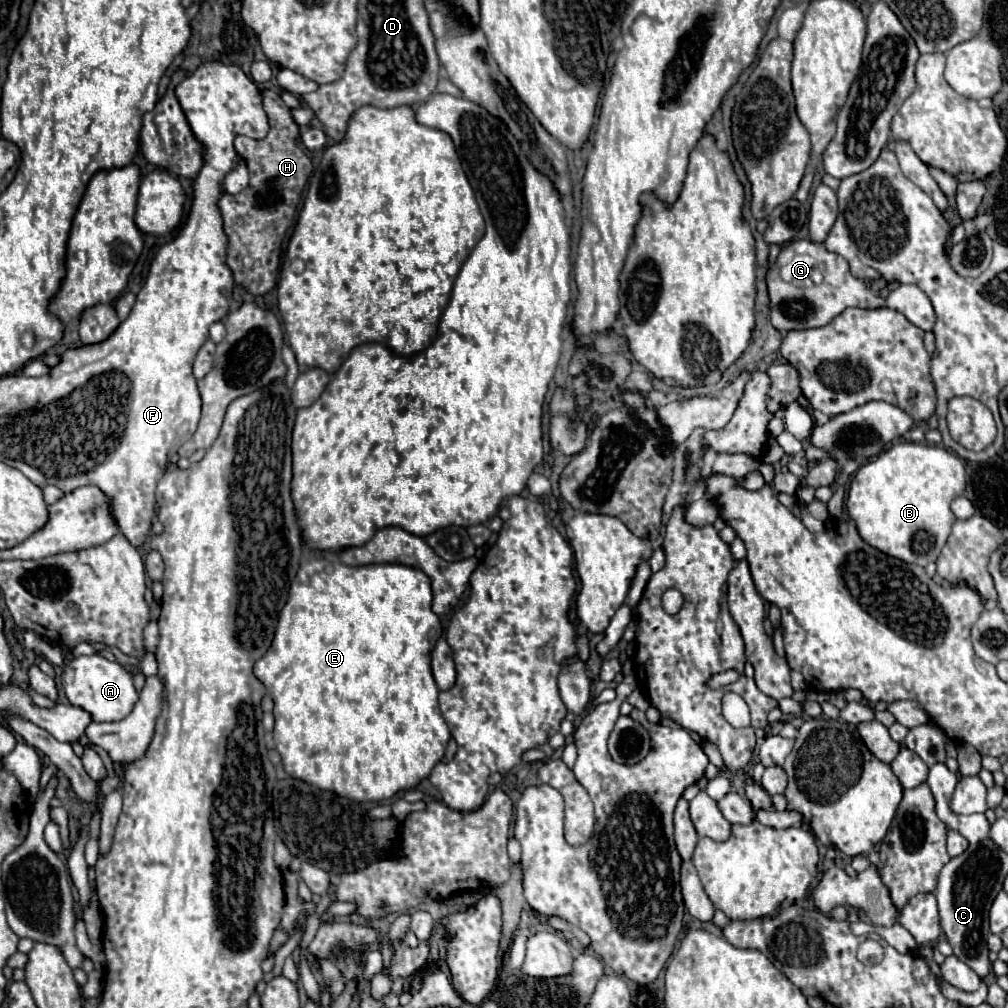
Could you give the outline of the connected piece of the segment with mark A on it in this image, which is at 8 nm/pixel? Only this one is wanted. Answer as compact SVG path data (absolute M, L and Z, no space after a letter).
M83 655L73 659L71 663L65 665L61 677L63 677L63 691L69 703L89 711L93 721L121 721L131 713L133 705L139 699L133 687L131 673L119 663L111 663L101 655L91 655L91 657Z

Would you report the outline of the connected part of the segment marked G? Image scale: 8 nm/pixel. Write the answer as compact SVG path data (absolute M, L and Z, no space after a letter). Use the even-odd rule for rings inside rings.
M807 239L791 241L781 249L775 265L771 265L767 271L767 287L771 299L771 325L783 335L787 331L823 327L849 307L885 307L885 299L871 293L861 279L851 275L849 265L841 255L829 253L821 243L813 243ZM801 299L805 299L805 303ZM799 311L803 311L801 317Z

